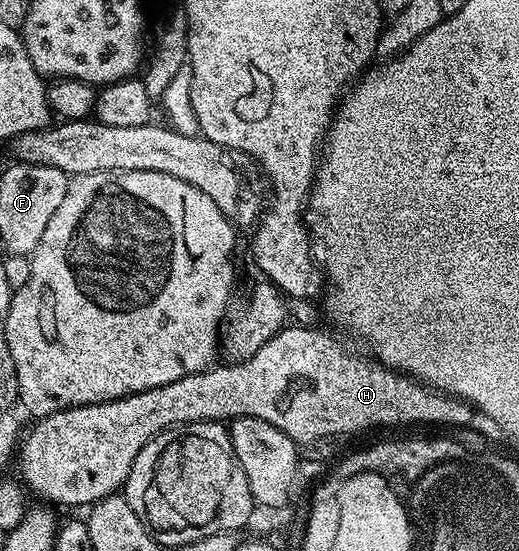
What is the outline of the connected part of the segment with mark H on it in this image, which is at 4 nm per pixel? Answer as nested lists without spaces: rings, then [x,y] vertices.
[[[284,326],[280,328],[279,332],[273,338],[269,338],[269,342],[265,342],[265,346],[261,346],[257,350],[257,354],[253,354],[247,360],[224,363],[224,368],[212,366],[208,368],[206,372],[198,372],[197,374],[189,374],[185,378],[177,378],[177,382],[169,382],[169,386],[157,386],[153,390],[138,392],[137,394],[126,396],[120,400],[110,400],[104,404],[86,404],[85,406],[77,406],[76,408],[66,408],[57,414],[49,414],[48,416],[36,419],[34,423],[30,425],[26,435],[22,437],[21,443],[17,448],[17,461],[19,460],[20,476],[18,479],[22,481],[32,493],[35,491],[39,494],[43,494],[47,498],[51,498],[57,504],[68,504],[69,507],[75,508],[78,504],[90,506],[96,504],[99,500],[103,500],[106,496],[116,495],[129,478],[129,470],[133,466],[137,454],[141,454],[141,450],[156,434],[164,432],[166,428],[178,428],[180,424],[196,424],[202,420],[230,422],[237,418],[245,418],[246,416],[249,418],[261,418],[261,422],[269,422],[269,426],[277,426],[277,430],[284,432],[290,440],[295,441],[296,445],[306,446],[326,436],[342,436],[347,438],[350,437],[350,432],[363,432],[366,428],[379,428],[382,424],[452,424],[455,428],[463,428],[466,424],[471,424],[477,419],[475,409],[472,408],[467,401],[444,395],[444,393],[426,384],[418,382],[394,369],[386,368],[372,359],[366,358],[367,360],[365,360],[363,357],[357,356],[355,353],[350,352],[350,350],[334,336],[334,334],[336,335],[334,331],[331,331],[331,333],[322,332],[319,328],[291,327],[292,326]]]

